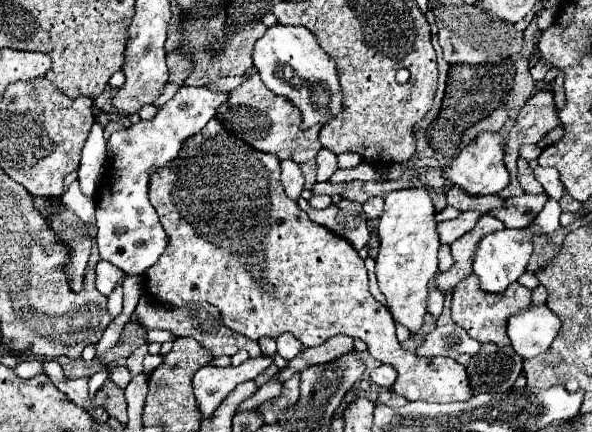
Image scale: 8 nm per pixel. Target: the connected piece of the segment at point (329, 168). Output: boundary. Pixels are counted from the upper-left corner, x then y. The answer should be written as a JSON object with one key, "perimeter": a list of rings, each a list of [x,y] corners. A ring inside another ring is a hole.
{"perimeter":[[[321,149],[317,155],[317,181],[329,181],[329,177],[337,171],[337,157],[335,153]]]}

